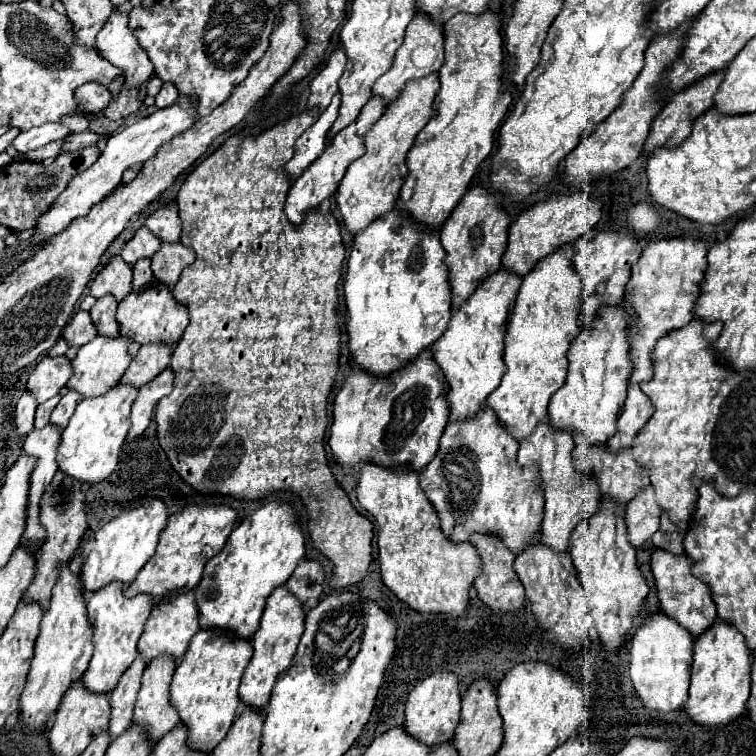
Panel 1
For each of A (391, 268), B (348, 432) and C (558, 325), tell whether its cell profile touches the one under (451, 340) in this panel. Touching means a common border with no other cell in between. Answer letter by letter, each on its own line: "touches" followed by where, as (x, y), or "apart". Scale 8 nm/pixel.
A: touches (444, 331)
B: touches (445, 382)
C: touches (503, 343)

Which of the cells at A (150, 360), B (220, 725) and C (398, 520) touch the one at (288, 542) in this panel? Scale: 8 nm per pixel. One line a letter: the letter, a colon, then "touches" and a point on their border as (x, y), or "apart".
A: apart
B: touches (225, 631)
C: apart

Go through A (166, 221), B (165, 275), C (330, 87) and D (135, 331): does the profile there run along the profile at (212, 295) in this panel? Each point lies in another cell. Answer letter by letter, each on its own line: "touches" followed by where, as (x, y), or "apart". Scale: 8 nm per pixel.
A: touches (180, 220)
B: touches (189, 265)
C: touches (311, 109)
D: touches (187, 314)

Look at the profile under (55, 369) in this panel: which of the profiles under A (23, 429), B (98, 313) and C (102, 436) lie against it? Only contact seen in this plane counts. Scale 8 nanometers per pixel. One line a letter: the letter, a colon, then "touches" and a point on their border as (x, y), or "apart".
A: touches (32, 395)
B: apart
C: apart

